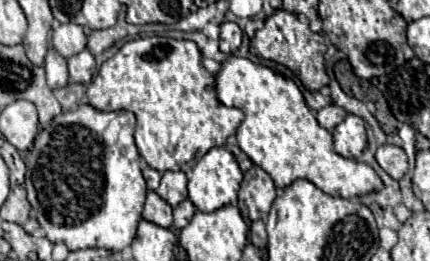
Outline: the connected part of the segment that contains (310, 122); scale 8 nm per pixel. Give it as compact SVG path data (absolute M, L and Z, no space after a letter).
M228 56L214 78L216 98L224 106L234 106L244 112L244 120L236 132L240 150L272 176L276 188L286 188L298 178L306 178L322 192L342 198L354 198L382 188L378 174L368 164L346 160L332 150L332 134L320 128L314 112L310 112L302 92L292 80L268 66L238 56Z

